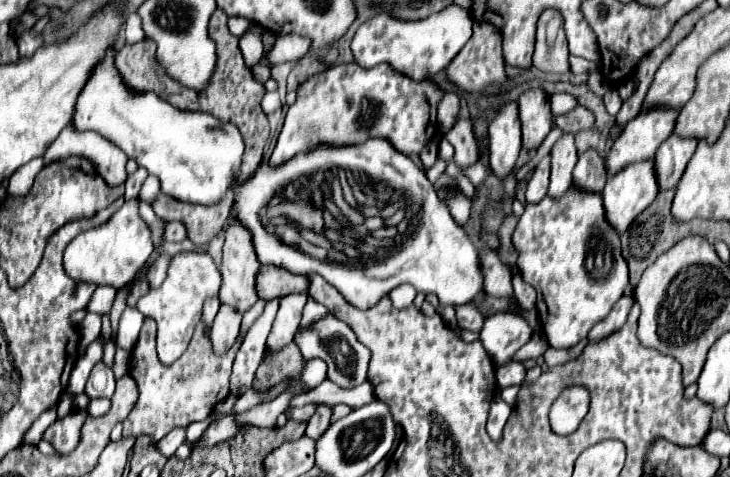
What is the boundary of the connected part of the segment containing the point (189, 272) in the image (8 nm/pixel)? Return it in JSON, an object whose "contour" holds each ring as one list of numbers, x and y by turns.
{"contour":[[177,253,171,259,167,279,159,289,151,289,137,301,137,309,157,323,157,353,163,365,171,365,179,359,193,335,197,321,201,319,203,301,215,297,221,287,221,273,207,253]]}

